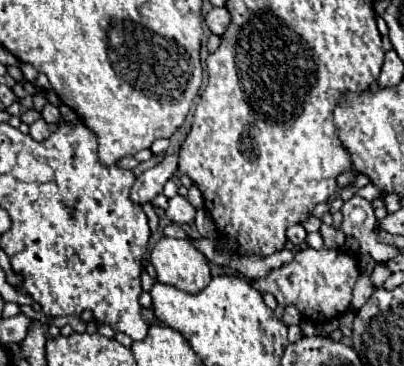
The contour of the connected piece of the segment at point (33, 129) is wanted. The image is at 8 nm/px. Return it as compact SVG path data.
M44 119L36 121L30 125L30 135L36 139L36 141L44 141L48 135L50 135L50 129L48 129L48 123Z

